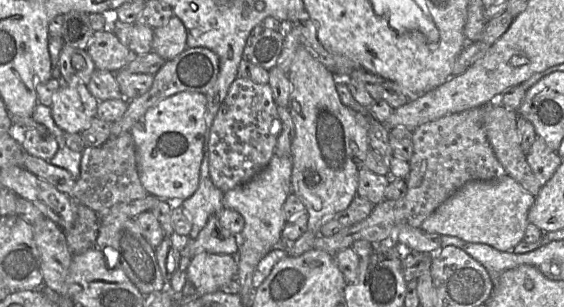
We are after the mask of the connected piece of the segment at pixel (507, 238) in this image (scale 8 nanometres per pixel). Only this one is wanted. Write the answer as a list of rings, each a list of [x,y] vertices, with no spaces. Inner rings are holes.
[[[505,175],[489,181],[469,181],[441,204],[420,226],[427,233],[455,236],[471,243],[484,243],[505,252],[520,243],[528,225],[528,212],[536,197]]]

